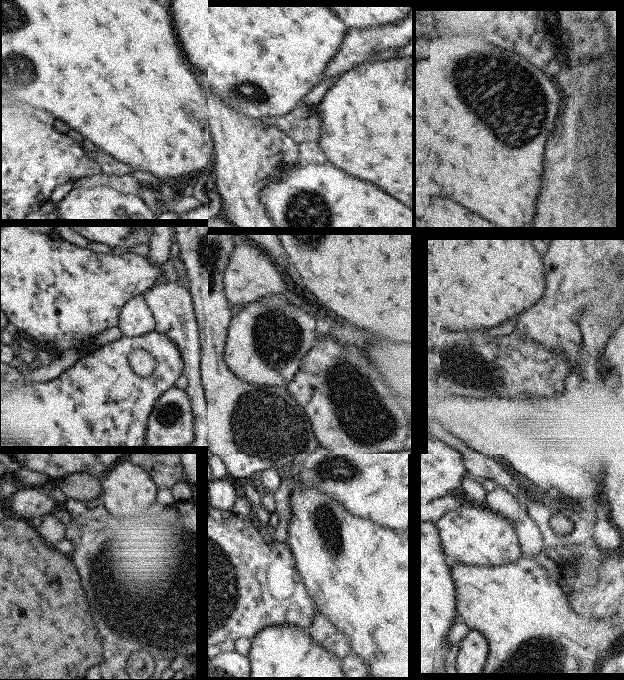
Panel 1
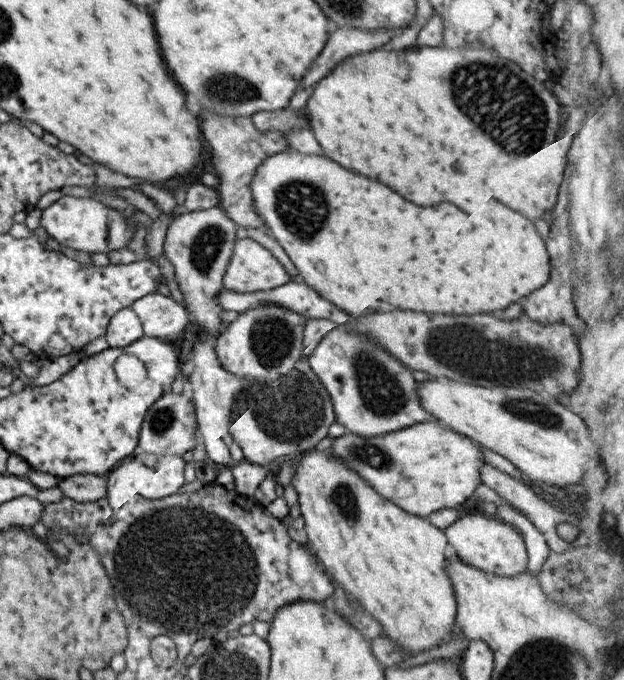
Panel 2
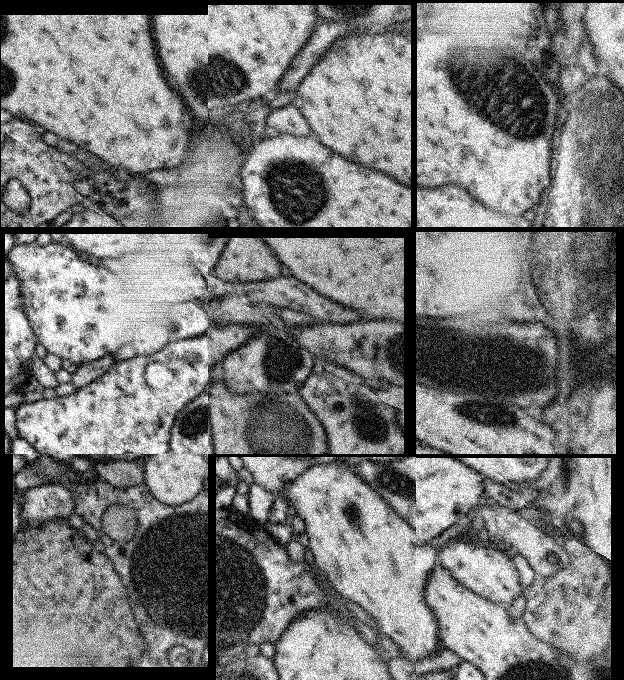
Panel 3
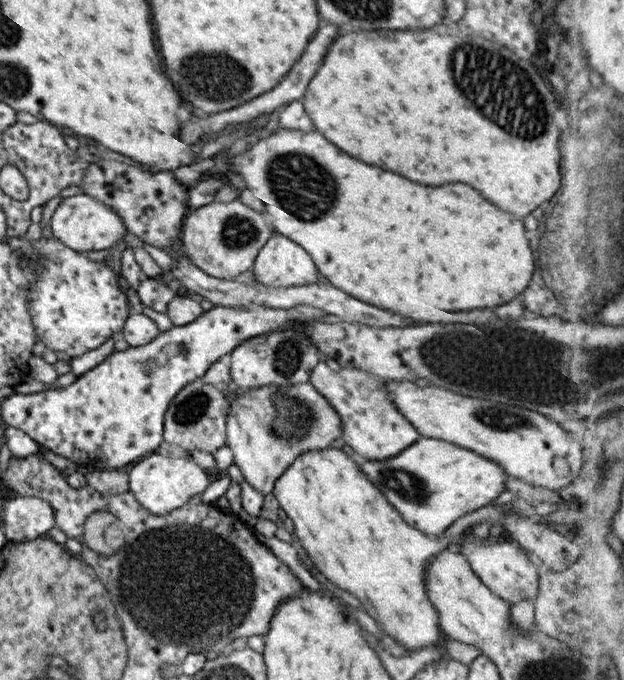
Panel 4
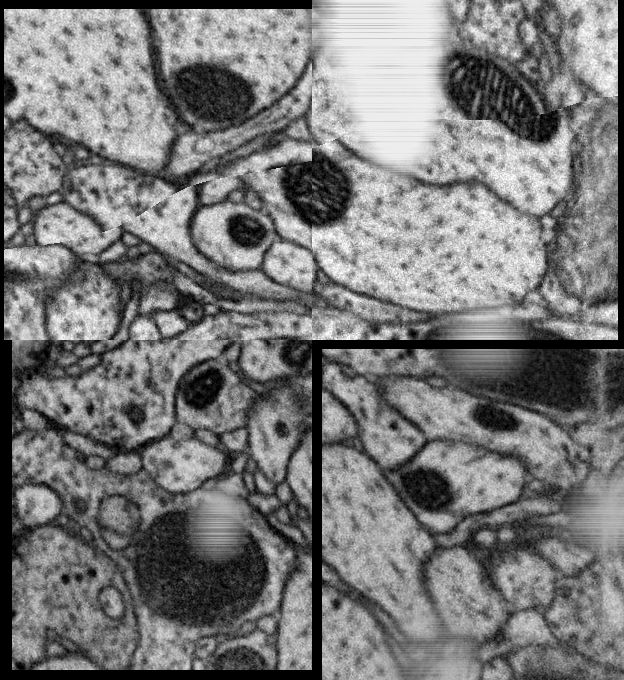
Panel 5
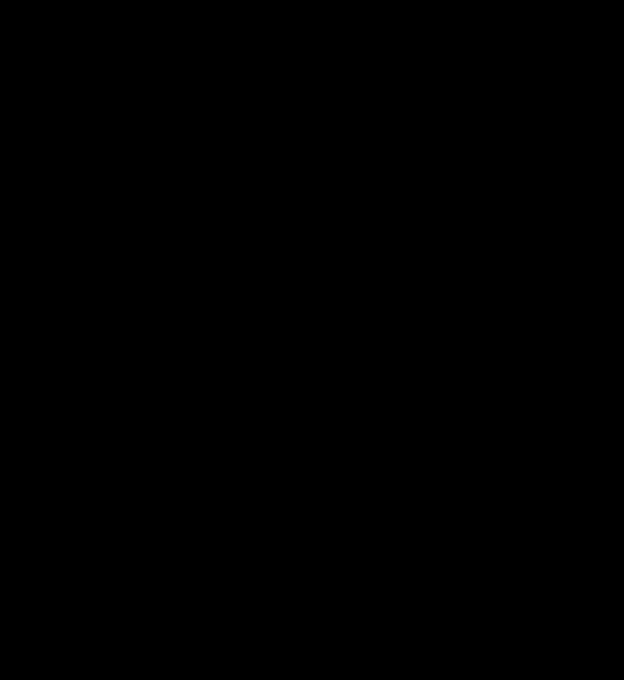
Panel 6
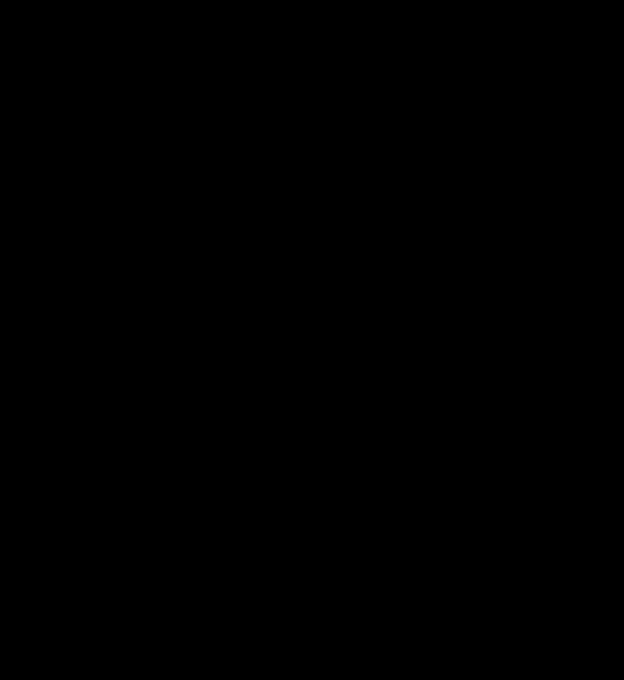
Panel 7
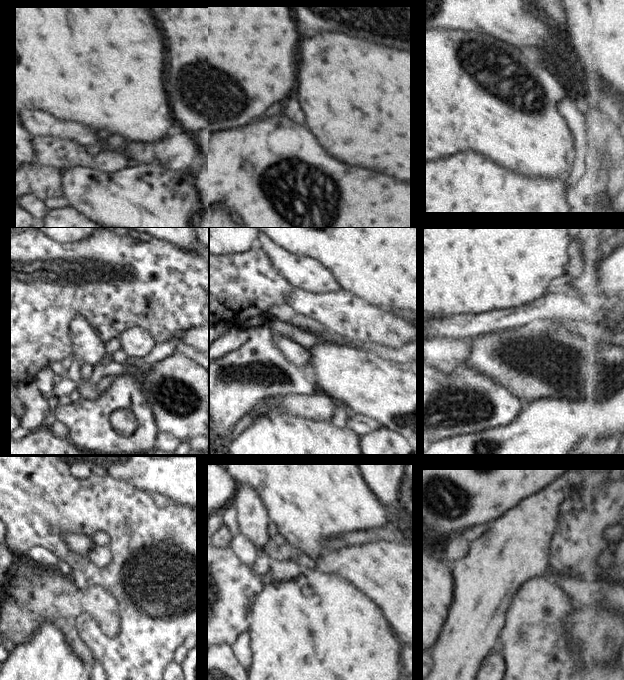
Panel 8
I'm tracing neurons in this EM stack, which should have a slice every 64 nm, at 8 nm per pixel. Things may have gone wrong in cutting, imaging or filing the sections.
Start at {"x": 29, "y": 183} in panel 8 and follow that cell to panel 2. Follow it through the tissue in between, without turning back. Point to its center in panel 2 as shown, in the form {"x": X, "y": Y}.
{"x": 24, "y": 168}

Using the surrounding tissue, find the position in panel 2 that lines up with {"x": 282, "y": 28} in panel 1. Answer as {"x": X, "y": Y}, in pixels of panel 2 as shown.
{"x": 275, "y": 22}

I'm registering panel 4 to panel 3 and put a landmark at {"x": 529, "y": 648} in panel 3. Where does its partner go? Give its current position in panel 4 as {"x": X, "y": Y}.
{"x": 539, "y": 640}

